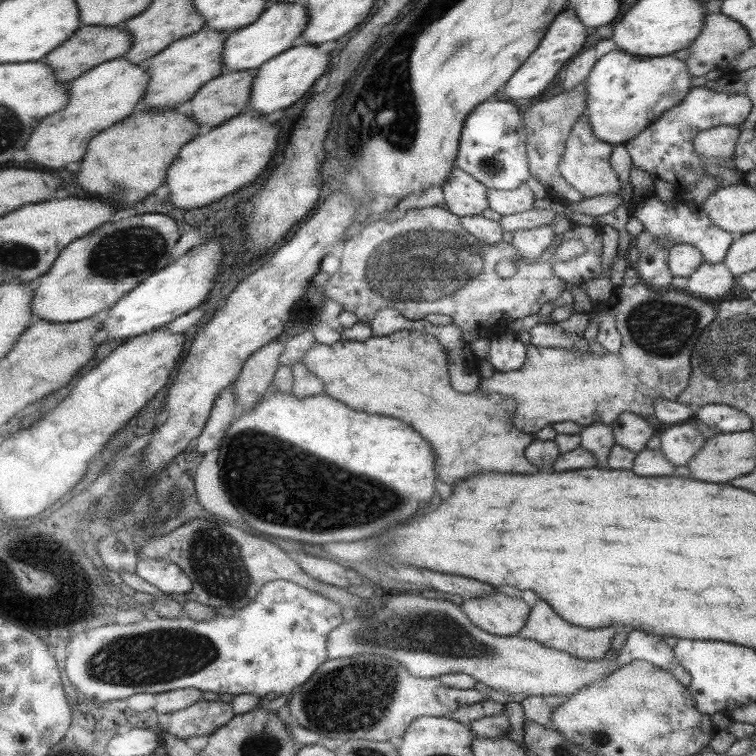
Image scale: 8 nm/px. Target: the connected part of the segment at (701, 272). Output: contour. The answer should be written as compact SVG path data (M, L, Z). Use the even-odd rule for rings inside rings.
M704 261L687 279L684 291L704 298L722 298L738 286L724 261L716 264Z

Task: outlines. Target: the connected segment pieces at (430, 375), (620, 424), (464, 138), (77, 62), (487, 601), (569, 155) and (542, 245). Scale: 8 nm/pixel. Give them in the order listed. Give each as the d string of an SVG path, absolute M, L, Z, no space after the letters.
M400 330L394 332L390 335L377 336L374 335L372 338L368 338L364 342L357 341L346 341L340 340L336 344L330 346L326 344L318 344L314 342L312 348L308 350L306 357L302 361L307 370L310 370L311 373L314 373L319 379L324 381L325 394L328 394L330 398L338 400L354 410L360 410L360 412L368 412L368 414L384 414L384 416L392 416L392 418L398 418L398 420L404 420L406 424L409 424L416 432L420 432L422 438L426 442L430 442L431 449L434 452L434 462L436 463L436 475L440 480L448 482L448 484L456 484L460 482L462 478L468 478L470 474L484 474L484 472L528 472L528 474L536 474L540 472L534 464L532 464L525 457L526 447L536 438L533 433L526 433L522 430L518 430L515 426L515 422L511 419L512 409L515 409L516 402L504 394L484 394L481 388L478 387L474 392L470 394L462 394L454 390L455 388L451 385L449 375L446 368L446 349L442 348L442 344L432 336L432 334L424 334L424 332L412 332L410 330Z
M622 413L614 420L615 441L628 450L639 453L646 449L646 442L654 434L655 428L646 418L634 413Z
M482 102L465 118L464 130L459 140L459 151L455 158L455 166L465 170L478 182L487 188L498 190L514 190L524 184L531 177L529 158L526 146L526 128L524 128L524 116L512 102Z
M82 24L62 46L49 52L44 61L54 69L55 77L59 78L59 81L69 83L102 62L124 57L132 45L133 38L123 25L92 26Z
M502 590L490 596L465 600L464 604L461 604L461 607L466 613L466 617L468 617L474 625L478 626L478 628L490 634L505 637L517 635L522 630L524 624L526 624L531 611L528 603L523 601L517 592L504 594Z
M585 112L577 118L566 141L566 150L559 164L559 171L585 198L618 193L620 192L621 182L610 164L612 151L613 145L596 138L594 131L590 128L589 116Z
M550 223L528 230L516 230L511 242L517 251L527 260L532 261L540 256L555 240L556 234Z

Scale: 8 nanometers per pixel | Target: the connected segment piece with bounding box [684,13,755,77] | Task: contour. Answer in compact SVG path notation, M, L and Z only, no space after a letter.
M722 13L707 14L702 32L687 48L690 50L690 55L684 61L687 62L690 74L693 77L704 76L714 69L725 70L736 57L754 45L754 39L750 38L748 31L742 26L741 22Z

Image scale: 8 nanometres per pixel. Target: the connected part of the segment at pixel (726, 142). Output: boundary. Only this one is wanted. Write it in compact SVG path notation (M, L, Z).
M726 125L702 130L693 140L695 151L707 164L718 164L716 158L734 158L740 133L740 127Z

